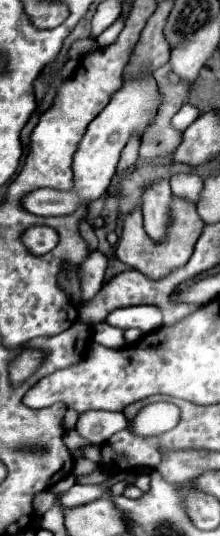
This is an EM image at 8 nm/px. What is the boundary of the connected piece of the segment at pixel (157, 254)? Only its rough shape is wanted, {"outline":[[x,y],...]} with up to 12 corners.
{"outline":[[172,195],[168,235],[142,209],[124,215],[118,259],[152,281],[188,263],[204,229],[196,203]]}

